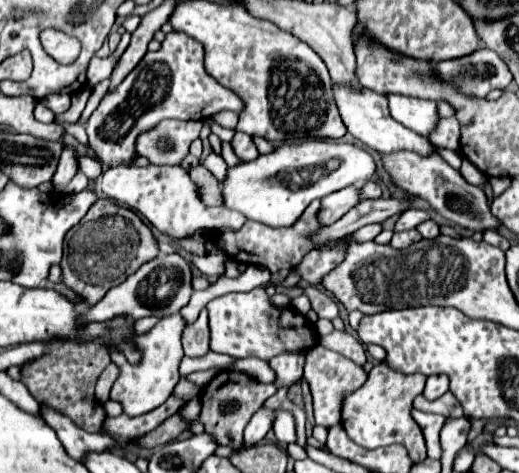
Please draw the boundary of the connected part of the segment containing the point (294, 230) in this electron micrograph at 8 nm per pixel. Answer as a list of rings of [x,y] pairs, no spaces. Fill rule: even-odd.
[[[314,200],[310,204],[310,208],[306,208],[306,212],[302,214],[302,218],[298,218],[298,222],[294,222],[294,226],[288,226],[286,232],[280,232],[274,230],[272,226],[262,226],[258,222],[246,222],[240,230],[232,232],[232,230],[220,230],[220,236],[224,238],[226,242],[226,250],[228,250],[228,256],[238,260],[238,262],[246,262],[246,264],[260,264],[260,266],[266,266],[270,270],[276,270],[282,266],[290,266],[290,268],[296,268],[302,260],[302,256],[314,248],[314,244],[308,242],[308,234],[312,234],[314,230],[320,228],[318,220],[316,220],[316,212],[320,208],[320,200]],[[232,244],[238,246],[240,250],[244,252],[232,252]]]

